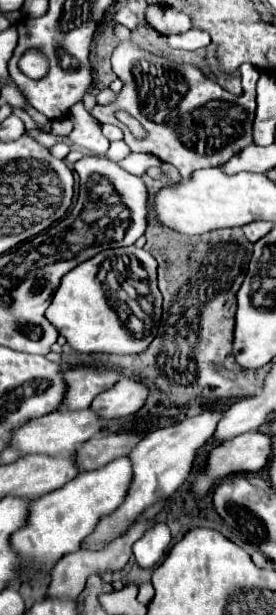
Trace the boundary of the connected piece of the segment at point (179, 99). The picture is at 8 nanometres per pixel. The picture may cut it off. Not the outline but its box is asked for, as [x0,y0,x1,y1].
[93,26,259,180]

